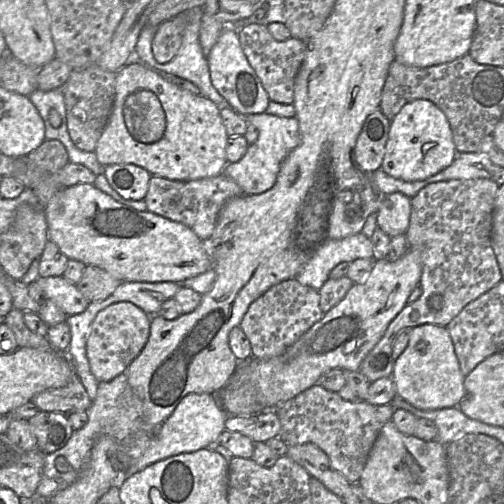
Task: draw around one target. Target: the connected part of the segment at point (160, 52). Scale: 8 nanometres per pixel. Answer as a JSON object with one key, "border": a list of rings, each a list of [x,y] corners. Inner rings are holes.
{"border":[[[178,14],[157,27],[152,41],[152,52],[156,61],[167,63],[177,55],[186,25],[187,14]]]}

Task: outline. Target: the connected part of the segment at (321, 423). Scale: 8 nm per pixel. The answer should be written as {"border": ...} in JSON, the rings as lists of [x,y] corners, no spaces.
{"border":[[[317,383],[274,410],[281,424],[280,439],[289,446],[315,444],[327,454],[332,467],[353,484],[358,483],[375,441],[395,409],[391,403],[372,405],[367,401],[346,401],[337,392]]]}

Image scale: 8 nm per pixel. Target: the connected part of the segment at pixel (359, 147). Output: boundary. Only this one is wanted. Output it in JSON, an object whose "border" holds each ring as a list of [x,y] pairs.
{"border":[[[380,110],[369,114],[362,125],[355,143],[354,157],[367,173],[381,168],[389,128],[390,121]]]}

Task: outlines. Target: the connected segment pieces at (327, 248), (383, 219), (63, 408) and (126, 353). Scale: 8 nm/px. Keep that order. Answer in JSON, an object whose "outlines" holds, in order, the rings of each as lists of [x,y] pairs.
{"outlines":[[[[357,233],[342,239],[334,239],[320,246],[304,265],[295,279],[303,285],[320,290],[329,279],[330,271],[341,262],[373,257],[371,239]]],[[[394,192],[381,195],[381,202],[377,211],[377,227],[390,237],[405,234],[411,215],[411,198]]],[[[77,374],[66,386],[45,390],[35,395],[31,402],[39,411],[62,414],[86,412],[92,404]]],[[[130,302],[113,303],[96,315],[86,342],[86,356],[99,383],[109,382],[127,371],[148,341],[150,323],[151,316]]]]}

